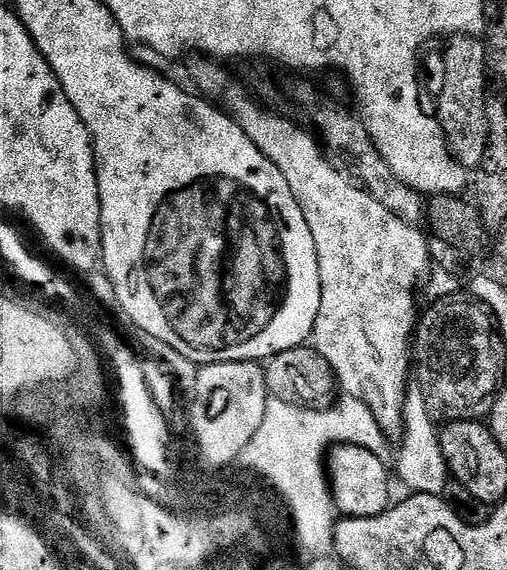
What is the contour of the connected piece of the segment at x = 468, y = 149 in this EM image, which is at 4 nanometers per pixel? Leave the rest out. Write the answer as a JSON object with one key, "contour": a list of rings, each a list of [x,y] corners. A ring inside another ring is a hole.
{"contour":[[[457,34],[451,35],[445,44],[446,53],[442,56],[442,89],[438,92],[436,119],[456,162],[467,170],[473,170],[480,166],[484,159],[484,150],[490,144],[486,117],[486,46],[477,36]]]}

